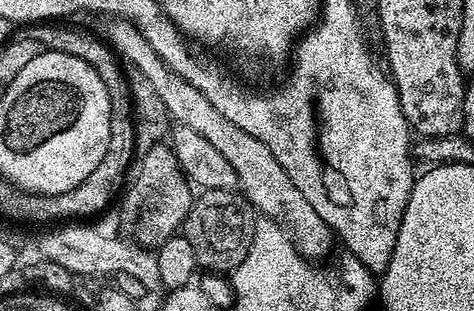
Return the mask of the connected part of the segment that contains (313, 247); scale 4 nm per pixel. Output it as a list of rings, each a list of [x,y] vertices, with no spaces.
[[[123,20],[109,22],[112,23],[108,26],[107,44],[120,58],[121,56],[125,58],[128,66],[138,68],[138,72],[148,77],[152,87],[158,91],[162,104],[166,104],[169,119],[179,126],[194,128],[198,136],[210,140],[210,145],[217,152],[222,152],[222,156],[226,156],[230,168],[234,168],[236,173],[239,189],[252,203],[253,210],[279,224],[300,257],[309,260],[327,259],[324,257],[331,252],[332,242],[334,243],[332,229],[328,227],[326,220],[322,220],[322,216],[318,216],[318,212],[314,212],[314,207],[307,202],[306,196],[302,196],[302,192],[294,188],[294,180],[290,180],[290,176],[286,176],[286,168],[282,168],[282,164],[274,160],[274,152],[270,152],[270,148],[262,144],[262,140],[250,136],[250,132],[242,132],[238,124],[226,120],[226,116],[222,116],[222,112],[218,112],[218,108],[214,108],[214,104],[210,104],[210,100],[206,100],[206,96],[202,96],[198,88],[186,84],[182,76],[170,72],[162,56],[158,56],[158,52],[150,48],[150,40],[146,40],[146,36],[138,32],[134,23]]]

